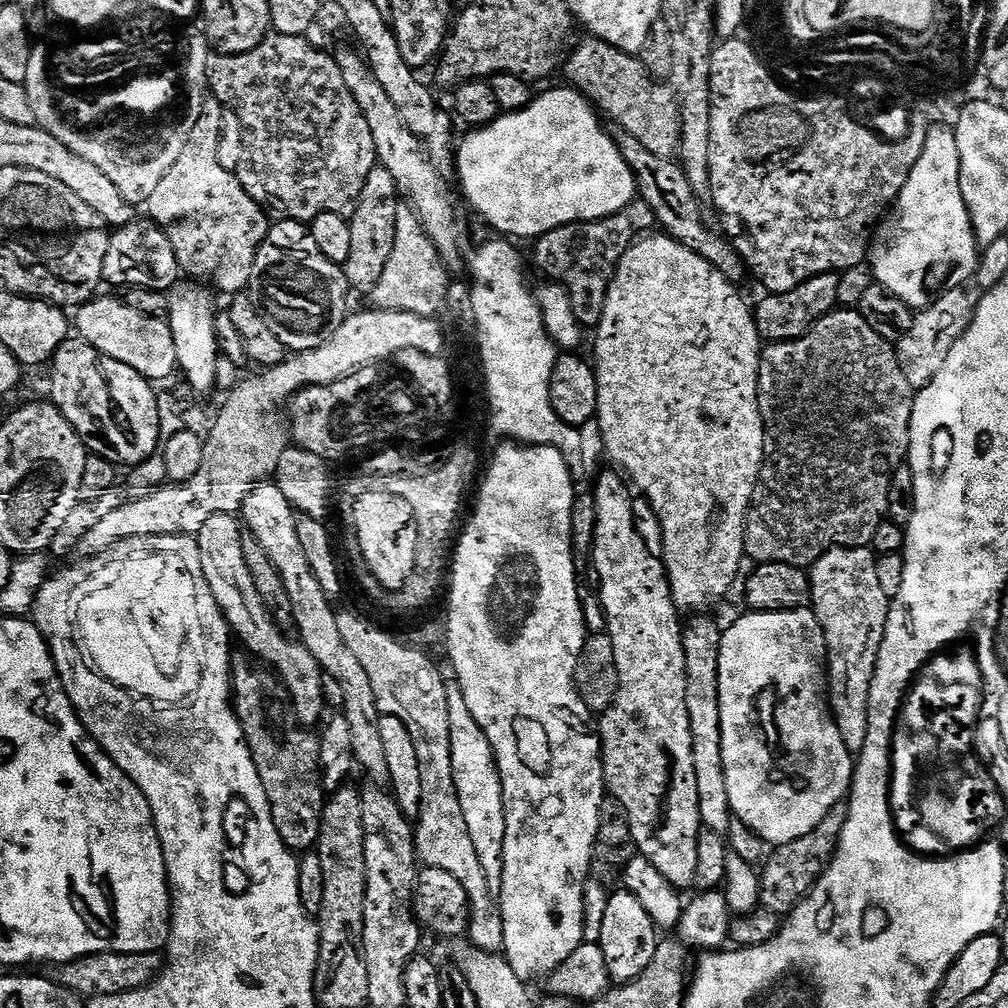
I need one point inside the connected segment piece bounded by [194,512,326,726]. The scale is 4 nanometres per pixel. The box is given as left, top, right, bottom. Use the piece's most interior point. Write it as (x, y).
(220, 541)

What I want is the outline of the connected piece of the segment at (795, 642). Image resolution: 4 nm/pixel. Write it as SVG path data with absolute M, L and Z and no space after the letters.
M799 608L793 612L753 612L733 622L723 629L720 637L720 657L718 658L718 694L720 695L720 713L722 714L722 762L726 770L726 791L730 794L732 815L740 820L752 832L757 832L771 846L789 844L814 830L835 804L847 797L852 786L854 754L842 740L836 721L832 719L832 710L828 698L828 677L826 661L828 647L822 626L816 615L808 608Z

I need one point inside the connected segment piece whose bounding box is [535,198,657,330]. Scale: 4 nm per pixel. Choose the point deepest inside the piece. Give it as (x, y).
(583, 258)

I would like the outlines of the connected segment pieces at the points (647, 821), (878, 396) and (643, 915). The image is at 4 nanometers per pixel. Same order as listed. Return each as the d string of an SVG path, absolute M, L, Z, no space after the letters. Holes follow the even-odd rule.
M601 471L595 477L598 522L596 542L590 553L600 575L600 604L608 619L606 634L614 642L614 662L618 666L620 683L615 704L598 720L604 782L607 795L618 801L630 818L637 853L645 856L673 888L691 889L696 882L698 838L702 825L698 808L698 777L694 774L694 738L690 730L690 710L686 710L686 654L681 613L672 597L663 559L648 549L643 534L636 529L633 493L625 477L619 471L611 471Z
M837 307L834 312L827 312L816 323L810 331L802 338L797 340L787 340L781 344L769 343L760 354L760 385L758 386L758 398L760 399L760 413L764 419L764 465L760 471L760 480L756 484L754 490L754 498L752 506L748 509L748 521L744 523L744 550L749 561L756 564L789 564L795 568L811 569L813 564L818 562L818 558L822 558L822 554L826 554L831 548L867 548L873 542L872 539L880 532L880 527L886 524L888 520L888 499L890 498L890 482L894 478L894 474L908 459L908 447L910 446L910 418L914 414L914 402L916 401L917 389L910 386L906 374L902 374L902 366L896 357L896 349L893 341L882 338L882 334L878 334L870 326L870 322L866 322L866 318L862 318L859 310L851 308Z
M619 890L608 900L604 913L600 916L600 937L598 943L602 954L606 954L609 977L616 982L627 982L638 978L656 953L658 929L650 918L646 906L638 902L632 892ZM657 935L657 936L656 936Z

